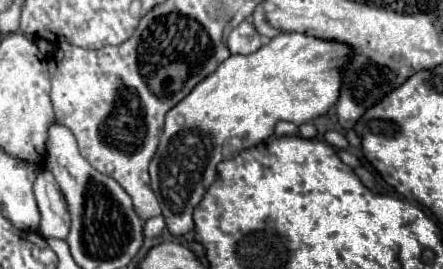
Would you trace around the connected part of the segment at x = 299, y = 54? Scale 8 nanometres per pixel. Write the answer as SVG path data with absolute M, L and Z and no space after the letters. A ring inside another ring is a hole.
M279 34L269 44L261 46L257 52L247 56L229 56L219 64L219 68L199 82L175 108L167 112L165 128L159 140L159 148L151 160L149 174L153 192L163 208L163 218L173 236L187 234L193 230L193 210L201 202L207 188L217 176L217 164L221 160L237 156L241 150L251 148L273 134L273 128L279 120L293 124L309 122L325 114L339 98L341 88L341 68L349 60L349 46L339 42L325 42L305 34ZM231 140L239 140L239 146L233 146Z

